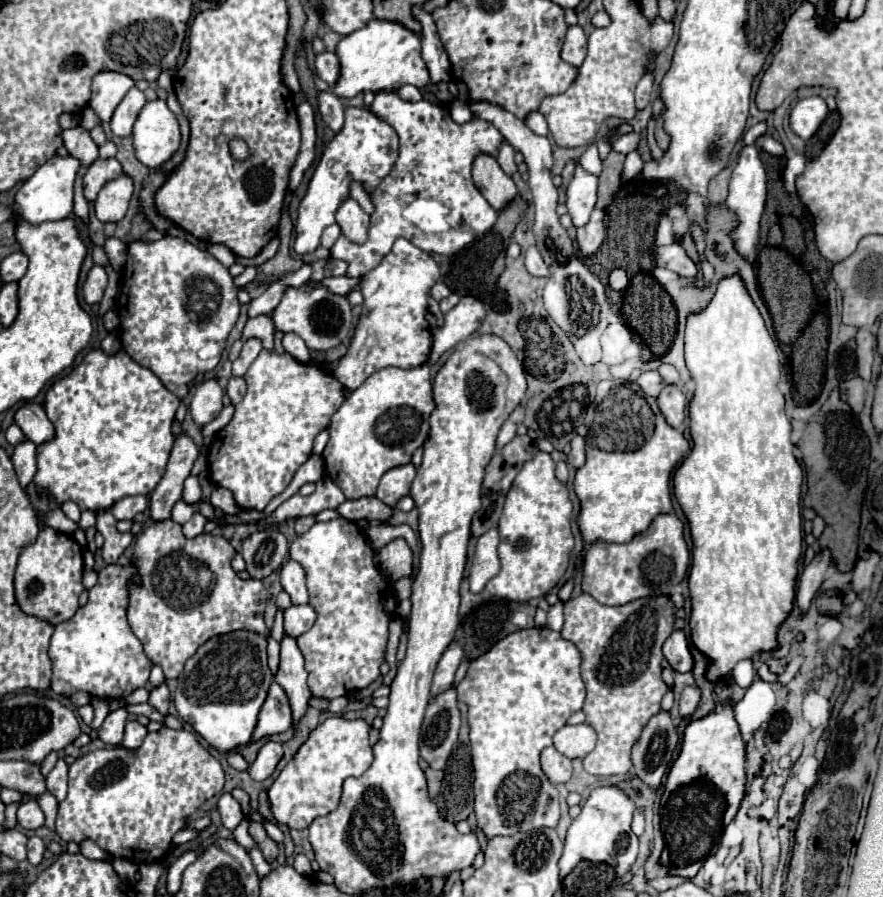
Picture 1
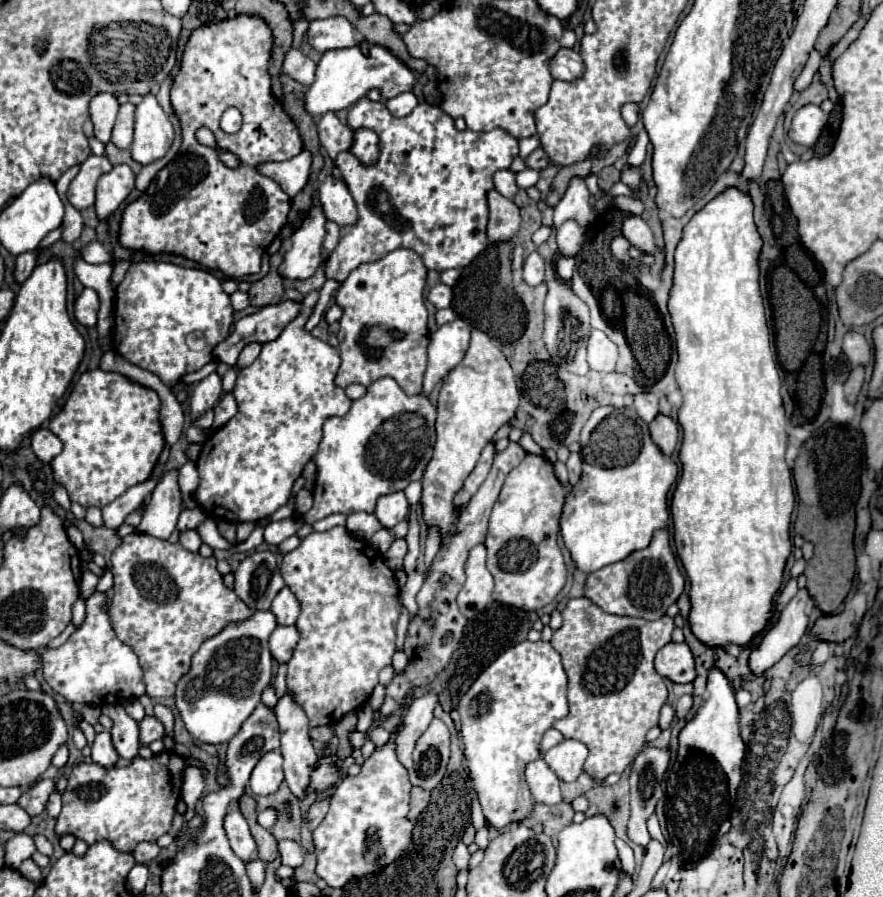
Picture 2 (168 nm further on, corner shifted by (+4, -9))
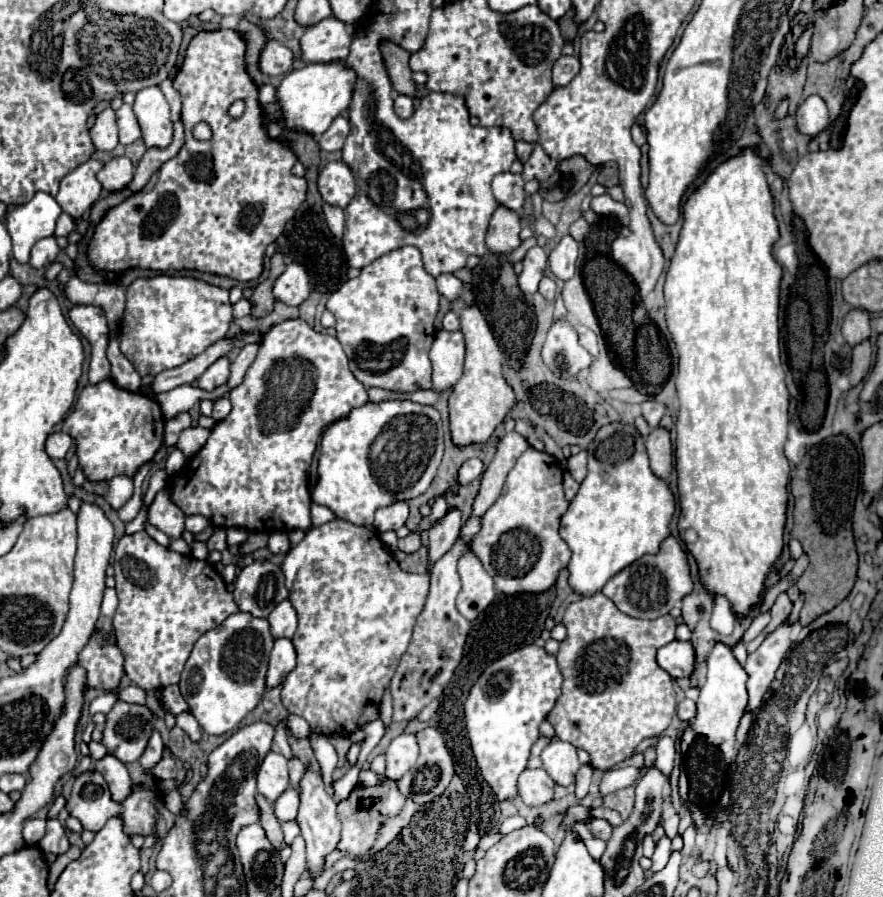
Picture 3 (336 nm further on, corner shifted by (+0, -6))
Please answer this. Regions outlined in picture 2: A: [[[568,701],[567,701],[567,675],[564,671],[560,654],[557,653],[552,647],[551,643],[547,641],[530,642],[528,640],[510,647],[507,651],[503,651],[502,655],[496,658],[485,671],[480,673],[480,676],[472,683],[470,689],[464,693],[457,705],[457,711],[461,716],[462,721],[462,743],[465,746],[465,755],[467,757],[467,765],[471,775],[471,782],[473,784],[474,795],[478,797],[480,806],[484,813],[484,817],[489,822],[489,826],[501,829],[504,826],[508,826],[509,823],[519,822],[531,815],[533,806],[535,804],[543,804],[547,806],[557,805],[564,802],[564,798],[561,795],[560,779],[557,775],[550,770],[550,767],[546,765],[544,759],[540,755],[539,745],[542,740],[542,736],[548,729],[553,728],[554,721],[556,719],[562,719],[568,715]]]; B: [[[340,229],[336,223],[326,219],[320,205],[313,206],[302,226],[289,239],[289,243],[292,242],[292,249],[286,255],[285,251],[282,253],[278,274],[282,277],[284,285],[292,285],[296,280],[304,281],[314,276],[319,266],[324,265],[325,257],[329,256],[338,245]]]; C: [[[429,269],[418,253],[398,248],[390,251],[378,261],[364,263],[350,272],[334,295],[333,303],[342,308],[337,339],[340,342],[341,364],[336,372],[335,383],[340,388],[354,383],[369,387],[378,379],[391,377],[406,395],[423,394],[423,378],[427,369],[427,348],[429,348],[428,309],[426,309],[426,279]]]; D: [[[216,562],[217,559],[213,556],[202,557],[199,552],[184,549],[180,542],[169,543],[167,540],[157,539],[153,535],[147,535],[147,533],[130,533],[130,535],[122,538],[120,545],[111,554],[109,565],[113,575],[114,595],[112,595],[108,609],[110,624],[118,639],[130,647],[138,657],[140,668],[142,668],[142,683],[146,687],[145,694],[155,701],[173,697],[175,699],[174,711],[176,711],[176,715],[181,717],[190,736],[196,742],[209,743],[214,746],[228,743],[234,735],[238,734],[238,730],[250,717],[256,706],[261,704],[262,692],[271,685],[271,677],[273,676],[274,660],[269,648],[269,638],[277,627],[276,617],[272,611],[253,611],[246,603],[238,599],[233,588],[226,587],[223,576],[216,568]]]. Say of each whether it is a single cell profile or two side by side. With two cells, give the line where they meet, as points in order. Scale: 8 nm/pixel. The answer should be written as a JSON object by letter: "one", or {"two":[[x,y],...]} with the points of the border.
{"A":{"two":[[541,757],[532,760],[523,771],[526,785],[535,803]]},"B":{"two":[[326,219],[324,224],[325,234],[321,244],[324,257]]},"C":"one","D":{"two":[[254,612],[243,620],[226,624],[191,655],[189,669],[177,681],[173,696]]}}

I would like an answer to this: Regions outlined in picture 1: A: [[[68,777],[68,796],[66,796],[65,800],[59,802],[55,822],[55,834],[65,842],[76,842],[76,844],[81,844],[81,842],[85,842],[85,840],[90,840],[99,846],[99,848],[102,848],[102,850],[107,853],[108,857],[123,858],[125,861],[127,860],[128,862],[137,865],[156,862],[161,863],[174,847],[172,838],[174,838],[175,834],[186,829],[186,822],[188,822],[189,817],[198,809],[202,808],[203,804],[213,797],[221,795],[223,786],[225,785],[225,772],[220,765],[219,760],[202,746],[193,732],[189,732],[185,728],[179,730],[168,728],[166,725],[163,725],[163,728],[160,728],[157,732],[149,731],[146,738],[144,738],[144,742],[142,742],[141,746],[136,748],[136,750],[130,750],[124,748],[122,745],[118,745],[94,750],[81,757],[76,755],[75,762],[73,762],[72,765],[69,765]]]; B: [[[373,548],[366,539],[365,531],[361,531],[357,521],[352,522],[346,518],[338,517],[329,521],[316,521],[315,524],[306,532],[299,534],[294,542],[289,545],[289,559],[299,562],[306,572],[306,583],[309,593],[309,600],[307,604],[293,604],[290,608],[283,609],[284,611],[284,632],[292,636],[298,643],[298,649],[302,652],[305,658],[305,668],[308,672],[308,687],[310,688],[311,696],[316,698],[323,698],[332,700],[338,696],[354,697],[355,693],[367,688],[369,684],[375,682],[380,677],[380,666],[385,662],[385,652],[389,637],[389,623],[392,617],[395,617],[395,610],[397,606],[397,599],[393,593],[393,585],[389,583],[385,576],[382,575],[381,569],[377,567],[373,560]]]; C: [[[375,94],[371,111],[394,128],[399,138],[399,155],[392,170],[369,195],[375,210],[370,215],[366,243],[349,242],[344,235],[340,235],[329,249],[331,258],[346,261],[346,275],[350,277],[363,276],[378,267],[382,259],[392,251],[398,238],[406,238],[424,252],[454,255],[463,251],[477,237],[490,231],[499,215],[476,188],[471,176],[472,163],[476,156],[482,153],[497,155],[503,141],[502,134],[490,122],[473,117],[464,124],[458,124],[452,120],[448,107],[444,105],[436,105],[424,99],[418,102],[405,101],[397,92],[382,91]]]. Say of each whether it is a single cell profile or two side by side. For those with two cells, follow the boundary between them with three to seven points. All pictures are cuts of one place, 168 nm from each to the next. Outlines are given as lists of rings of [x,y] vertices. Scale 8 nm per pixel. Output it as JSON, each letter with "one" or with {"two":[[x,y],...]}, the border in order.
{"A":"one","B":{"two":[[307,602],[317,615],[312,625],[294,638]]},"C":"one"}

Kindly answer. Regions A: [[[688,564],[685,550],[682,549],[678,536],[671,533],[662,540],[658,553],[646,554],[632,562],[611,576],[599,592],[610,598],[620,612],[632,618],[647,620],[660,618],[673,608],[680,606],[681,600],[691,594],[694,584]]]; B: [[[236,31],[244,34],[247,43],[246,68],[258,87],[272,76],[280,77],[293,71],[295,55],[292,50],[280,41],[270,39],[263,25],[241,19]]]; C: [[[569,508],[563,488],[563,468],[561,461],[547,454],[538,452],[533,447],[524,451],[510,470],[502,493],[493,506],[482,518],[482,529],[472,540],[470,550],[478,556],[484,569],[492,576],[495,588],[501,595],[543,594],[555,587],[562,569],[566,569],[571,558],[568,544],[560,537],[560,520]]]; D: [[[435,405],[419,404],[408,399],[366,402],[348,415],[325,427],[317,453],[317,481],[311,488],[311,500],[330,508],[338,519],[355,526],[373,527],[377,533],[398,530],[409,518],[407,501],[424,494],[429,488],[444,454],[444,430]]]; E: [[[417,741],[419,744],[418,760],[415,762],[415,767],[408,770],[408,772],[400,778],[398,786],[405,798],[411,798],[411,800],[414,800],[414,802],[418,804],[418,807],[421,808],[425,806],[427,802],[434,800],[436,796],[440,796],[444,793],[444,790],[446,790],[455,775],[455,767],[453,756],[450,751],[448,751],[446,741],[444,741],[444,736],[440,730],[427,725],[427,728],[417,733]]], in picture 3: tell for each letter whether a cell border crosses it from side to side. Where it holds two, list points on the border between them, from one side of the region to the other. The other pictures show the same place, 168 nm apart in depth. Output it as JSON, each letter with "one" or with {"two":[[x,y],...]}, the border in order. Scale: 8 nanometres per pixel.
{"A":"one","B":{"two":[[271,39],[265,44],[259,55],[259,68],[269,77]]},"C":"one","D":{"two":[[406,501],[401,499],[380,507],[374,513],[373,526]]},"E":"one"}

